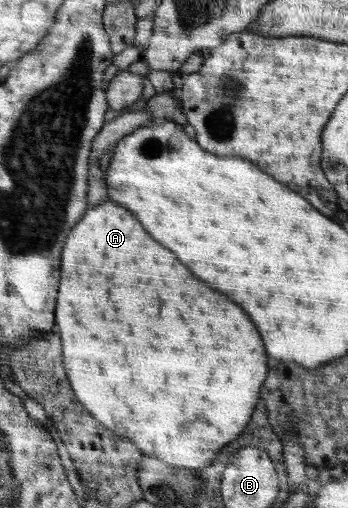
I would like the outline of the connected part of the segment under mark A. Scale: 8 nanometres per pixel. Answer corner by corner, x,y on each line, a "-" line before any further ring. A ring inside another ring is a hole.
104,202
84,214
84,218
72,228
72,232
66,238
66,244
62,248
62,282
58,288
58,302
56,302
56,326
62,336
62,352
64,352
64,368
68,374
68,380
76,399
82,404
92,418
95,418
102,426
134,442
146,456
154,456
162,462
168,462
172,466
182,466
185,469
199,469
210,466
216,454
236,440
240,432
246,428
256,402
258,402
258,392
260,386
266,378
268,366
266,366
266,352
264,344
250,322
248,314
234,302
230,302
226,296
222,296
216,290
210,290
202,280
194,278
190,270
176,260
176,256
160,246
150,234
142,228
142,224
128,212
126,208
114,204
114,202

